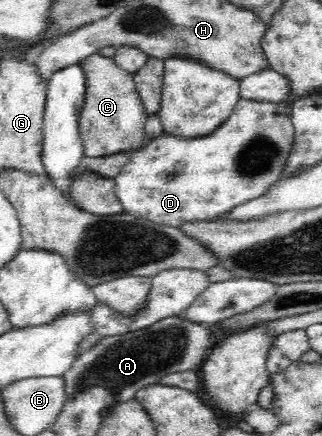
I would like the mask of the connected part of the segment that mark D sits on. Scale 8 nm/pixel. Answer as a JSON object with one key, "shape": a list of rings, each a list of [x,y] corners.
{"shape":[[[241,98],[237,103],[237,107],[231,112],[231,115],[209,135],[187,138],[164,133],[158,138],[147,141],[141,150],[134,151],[131,155],[131,159],[125,163],[125,167],[117,174],[117,177],[114,177],[116,180],[116,196],[119,198],[121,206],[123,206],[123,209],[125,209],[127,214],[133,215],[134,217],[162,225],[179,227],[190,222],[215,220],[219,215],[231,211],[231,208],[239,207],[241,203],[247,203],[250,199],[263,195],[272,183],[279,181],[281,178],[281,173],[283,173],[285,163],[287,163],[287,157],[289,157],[289,153],[291,153],[291,149],[293,149],[294,125],[291,112],[292,109],[289,102],[258,102]]]}

